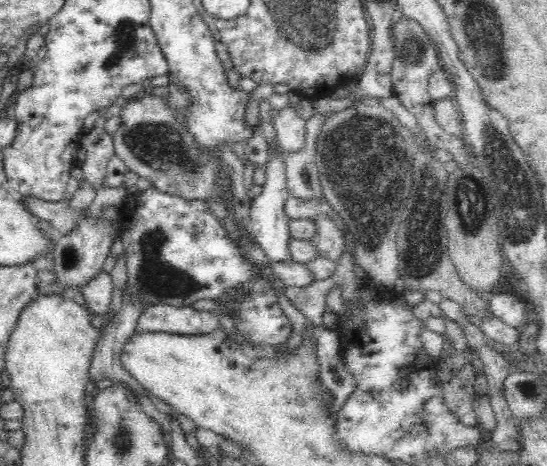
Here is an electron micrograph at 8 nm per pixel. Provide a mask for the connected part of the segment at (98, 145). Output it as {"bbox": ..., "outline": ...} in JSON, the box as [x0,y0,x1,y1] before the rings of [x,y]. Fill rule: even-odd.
{"bbox":[80,128,114,192],"outline":[[[93,128],[87,134],[82,133],[80,145],[83,180],[97,192],[106,186],[107,165],[114,156],[112,136],[103,128]]]}

